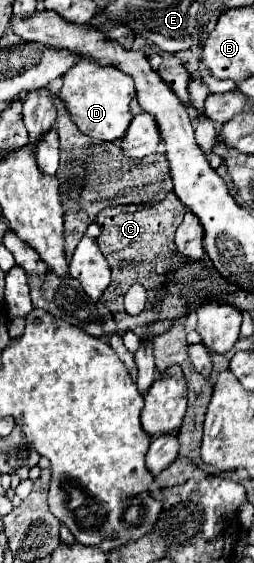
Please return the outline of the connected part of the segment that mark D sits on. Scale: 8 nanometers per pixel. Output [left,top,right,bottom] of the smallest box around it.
[59,57,135,141]

